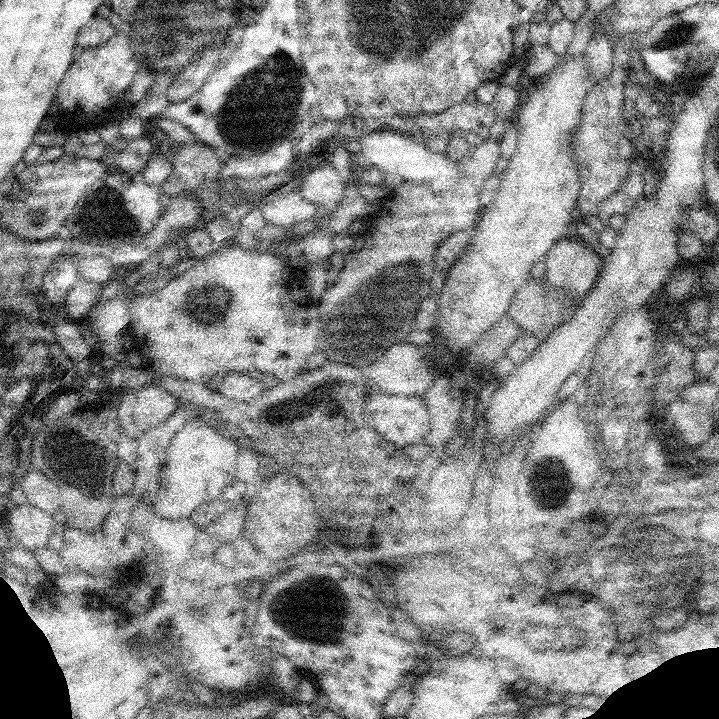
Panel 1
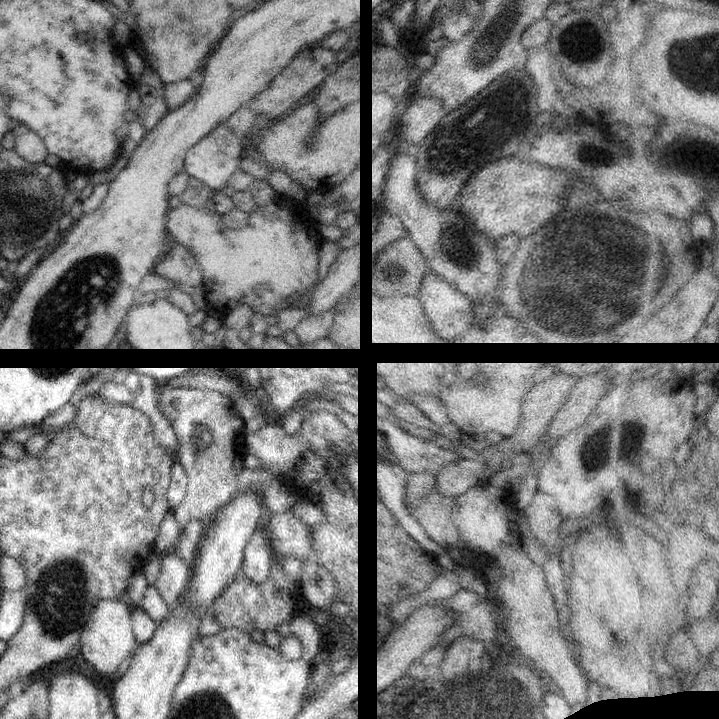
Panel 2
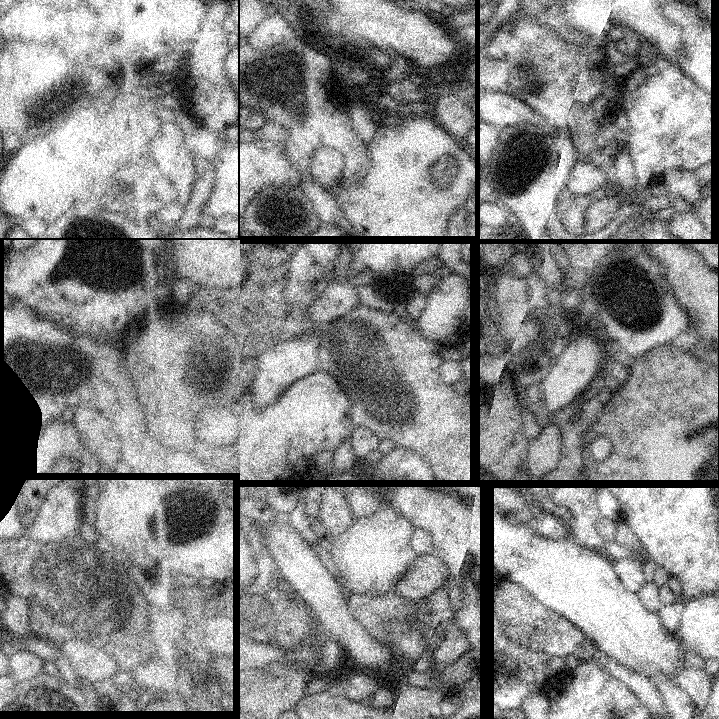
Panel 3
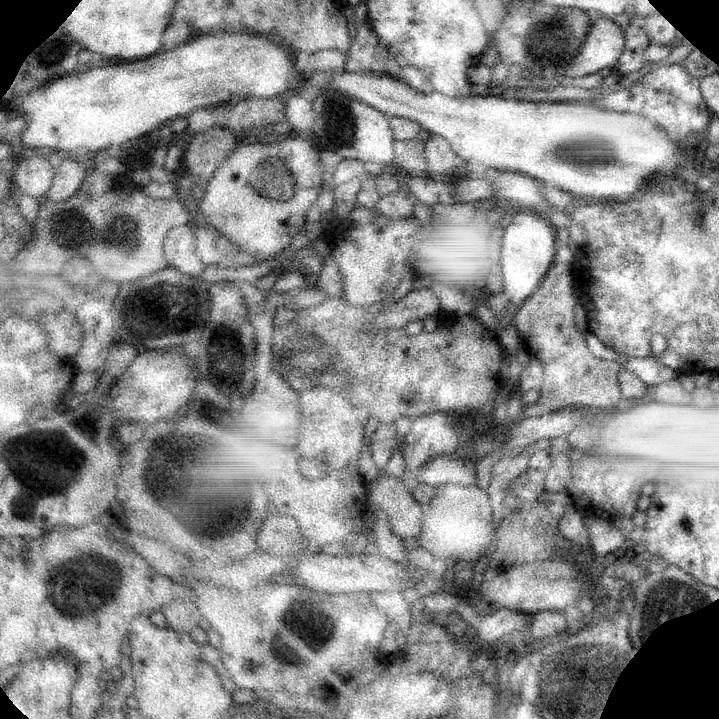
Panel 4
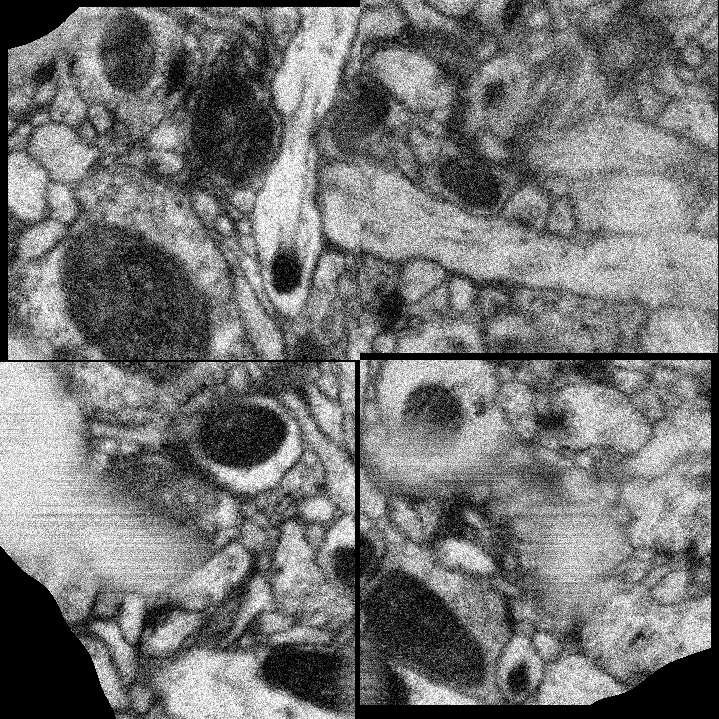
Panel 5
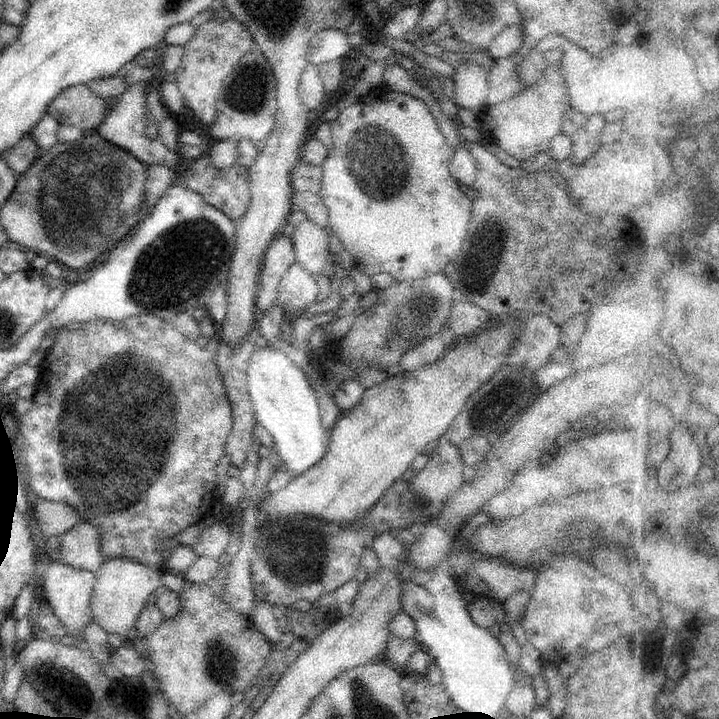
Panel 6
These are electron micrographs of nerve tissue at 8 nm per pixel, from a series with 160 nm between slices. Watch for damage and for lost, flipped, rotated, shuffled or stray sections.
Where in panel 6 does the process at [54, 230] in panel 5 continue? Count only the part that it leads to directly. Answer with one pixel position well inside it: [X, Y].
[54, 519]

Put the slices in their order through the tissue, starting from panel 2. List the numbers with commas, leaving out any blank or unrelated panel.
2, 4, 3, 1, 6, 5

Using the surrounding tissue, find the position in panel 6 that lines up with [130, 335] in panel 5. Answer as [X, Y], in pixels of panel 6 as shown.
[110, 388]

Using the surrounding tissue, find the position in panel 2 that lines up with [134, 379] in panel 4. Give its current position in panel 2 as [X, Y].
[550, 165]

